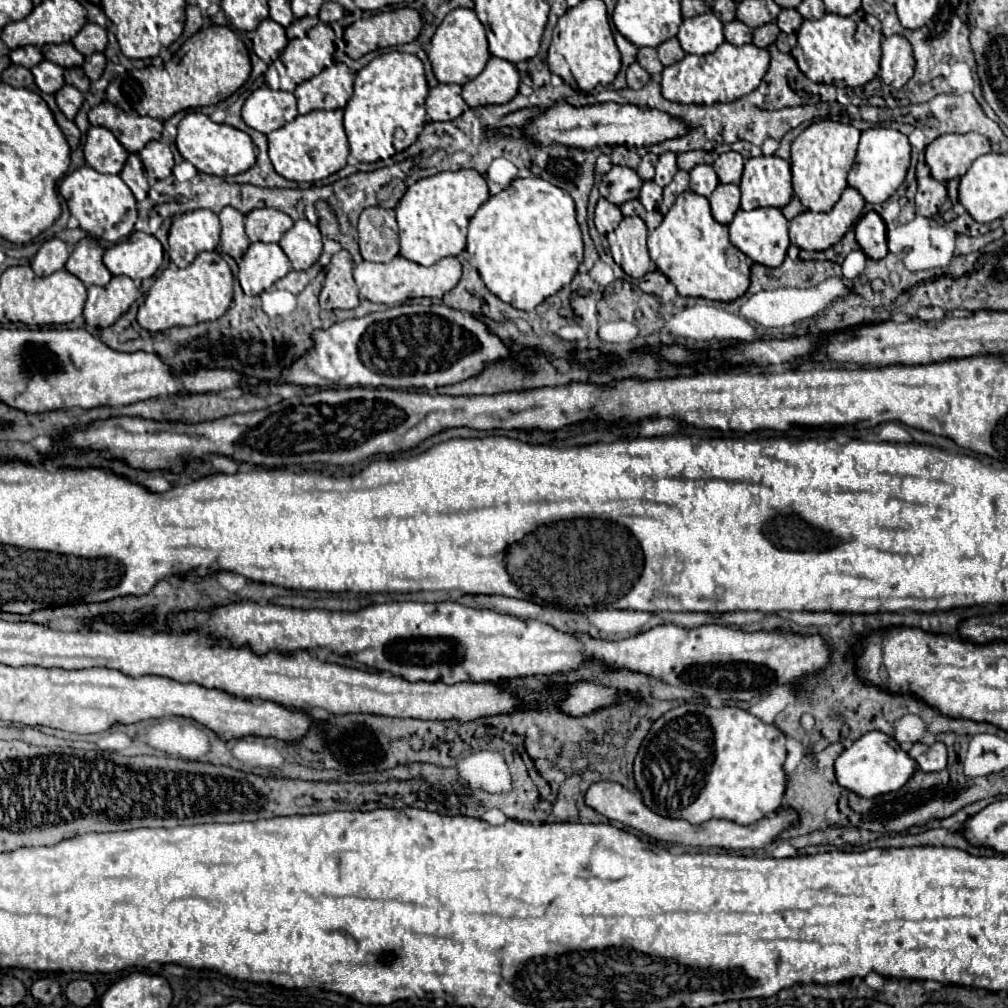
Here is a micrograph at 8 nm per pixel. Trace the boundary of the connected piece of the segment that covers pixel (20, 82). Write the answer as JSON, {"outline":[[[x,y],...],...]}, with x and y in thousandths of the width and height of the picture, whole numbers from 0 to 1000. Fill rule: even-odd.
{"outline":[[[10,64],[10,66],[2,72],[2,80],[4,80],[4,82],[8,82],[8,84],[12,84],[12,86],[26,86],[26,88],[36,90],[34,76],[32,76],[30,68],[26,68],[26,66]]]}

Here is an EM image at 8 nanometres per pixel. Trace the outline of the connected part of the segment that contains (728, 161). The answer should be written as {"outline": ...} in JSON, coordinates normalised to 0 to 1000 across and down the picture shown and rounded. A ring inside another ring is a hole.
{"outline":[[[730,150],[716,152],[708,160],[708,170],[710,170],[714,182],[728,182],[728,184],[732,184],[734,176],[736,176],[736,168],[738,168],[738,158]]]}

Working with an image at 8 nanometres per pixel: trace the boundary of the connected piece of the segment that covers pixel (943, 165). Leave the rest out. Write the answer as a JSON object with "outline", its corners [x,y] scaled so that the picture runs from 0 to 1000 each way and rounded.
{"outline":[[[970,132],[935,134],[919,146],[919,164],[929,180],[938,182],[946,176],[954,176],[964,160],[980,150],[982,142]]]}

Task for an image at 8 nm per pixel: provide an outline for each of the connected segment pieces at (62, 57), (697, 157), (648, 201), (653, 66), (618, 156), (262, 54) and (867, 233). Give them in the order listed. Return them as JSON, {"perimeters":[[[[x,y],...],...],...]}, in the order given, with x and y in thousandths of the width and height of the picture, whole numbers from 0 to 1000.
{"perimeters":[[[[71,43],[44,45],[42,53],[44,53],[44,59],[48,59],[60,66],[77,66],[83,63],[83,55],[77,53]]],[[[681,150],[681,152],[673,154],[673,166],[677,170],[685,170],[694,162],[704,162],[704,160],[706,160],[706,156],[700,150]]],[[[639,180],[633,199],[641,205],[641,209],[651,209],[653,203],[657,201],[657,186],[651,184],[649,180]]],[[[635,47],[633,49],[633,63],[645,72],[657,72],[659,64],[653,61],[653,55],[651,55],[651,49],[649,47]]],[[[619,144],[609,146],[609,150],[607,150],[605,156],[607,156],[609,164],[617,164],[617,166],[625,166],[625,168],[631,168],[633,160],[635,160],[633,152],[627,150],[627,148],[623,148],[623,146],[619,146]]],[[[262,19],[256,29],[252,31],[250,37],[250,47],[252,53],[262,61],[262,63],[270,63],[278,57],[278,53],[284,49],[286,39],[282,33],[282,27],[276,25],[270,19]]],[[[861,209],[847,225],[849,239],[863,257],[875,257],[881,251],[879,221],[869,209]]]]}

